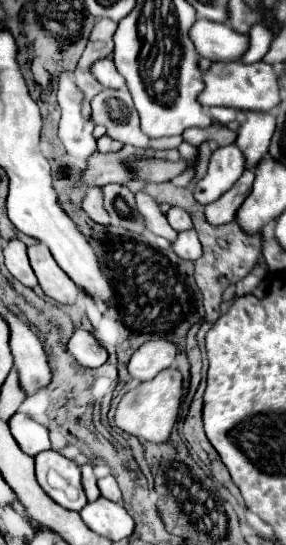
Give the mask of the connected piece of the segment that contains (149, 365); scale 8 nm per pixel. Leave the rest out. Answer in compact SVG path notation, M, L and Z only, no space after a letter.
M152 340L142 344L128 362L128 372L134 380L146 382L152 380L158 372L164 368L170 368L174 364L176 346L168 340Z

